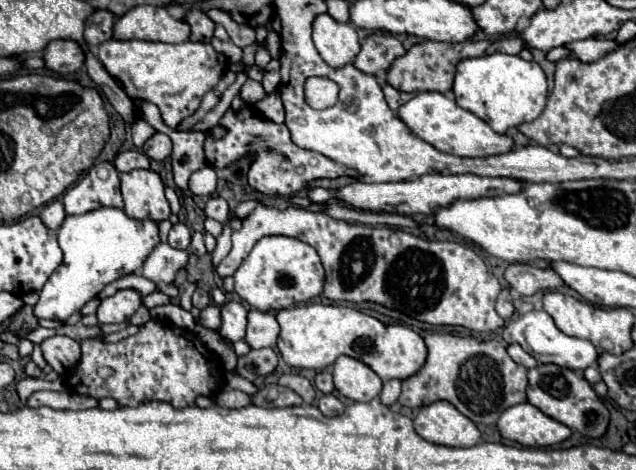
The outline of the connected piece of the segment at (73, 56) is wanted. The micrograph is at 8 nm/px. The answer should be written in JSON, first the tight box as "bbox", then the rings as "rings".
{"bbox":[44,40,86,74],"rings":[[[52,40],[46,46],[44,62],[46,62],[46,68],[58,74],[68,74],[84,66],[86,52],[76,40]]]}

